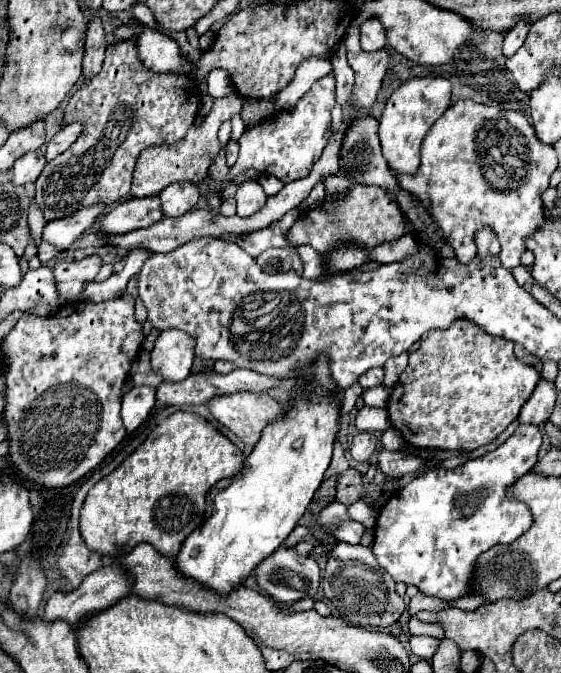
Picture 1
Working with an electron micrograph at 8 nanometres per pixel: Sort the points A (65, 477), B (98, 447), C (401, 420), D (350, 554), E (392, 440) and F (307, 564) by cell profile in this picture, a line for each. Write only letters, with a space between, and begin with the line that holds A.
A B
C
D
E
F

